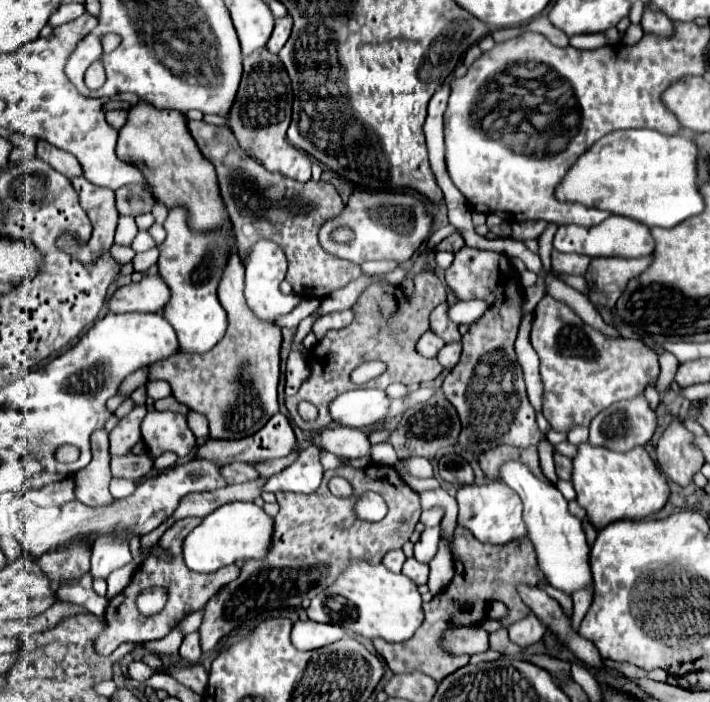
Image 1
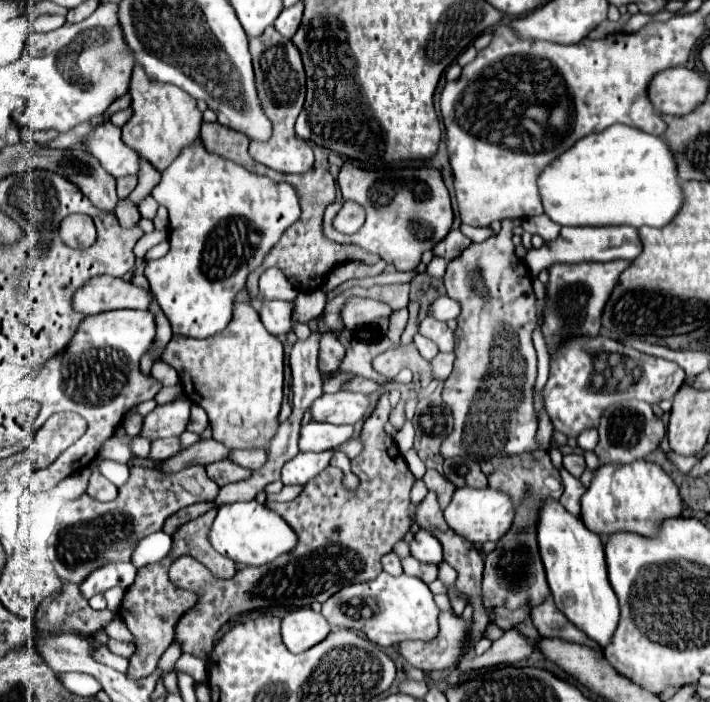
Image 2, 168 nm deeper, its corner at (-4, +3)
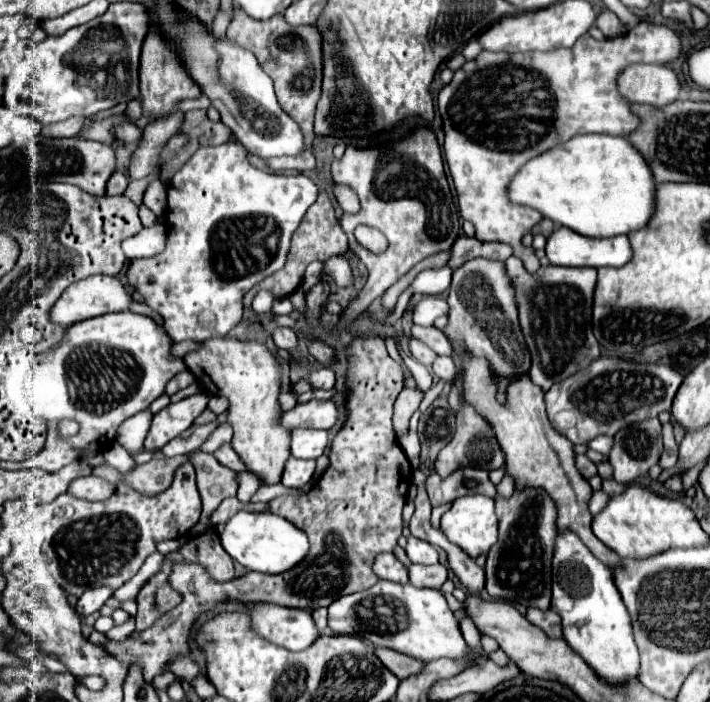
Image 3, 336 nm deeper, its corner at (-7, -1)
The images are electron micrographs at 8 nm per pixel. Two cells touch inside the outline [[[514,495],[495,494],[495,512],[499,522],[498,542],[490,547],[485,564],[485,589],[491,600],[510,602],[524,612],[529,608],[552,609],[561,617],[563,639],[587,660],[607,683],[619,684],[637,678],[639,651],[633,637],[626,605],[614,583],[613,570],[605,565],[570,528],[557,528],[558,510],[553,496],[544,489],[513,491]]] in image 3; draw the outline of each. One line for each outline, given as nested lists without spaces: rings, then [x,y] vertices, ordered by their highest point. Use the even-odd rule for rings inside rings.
[[[544,489],[513,491],[514,495],[495,494],[495,512],[499,522],[498,542],[490,547],[485,564],[485,589],[491,600],[510,602],[524,612],[529,608],[551,608],[551,574],[558,510],[553,496]]]
[[[559,528],[555,536],[551,591],[551,609],[560,615],[563,639],[570,647],[607,683],[637,678],[639,651],[628,610],[614,583],[613,570],[595,557],[570,528]]]

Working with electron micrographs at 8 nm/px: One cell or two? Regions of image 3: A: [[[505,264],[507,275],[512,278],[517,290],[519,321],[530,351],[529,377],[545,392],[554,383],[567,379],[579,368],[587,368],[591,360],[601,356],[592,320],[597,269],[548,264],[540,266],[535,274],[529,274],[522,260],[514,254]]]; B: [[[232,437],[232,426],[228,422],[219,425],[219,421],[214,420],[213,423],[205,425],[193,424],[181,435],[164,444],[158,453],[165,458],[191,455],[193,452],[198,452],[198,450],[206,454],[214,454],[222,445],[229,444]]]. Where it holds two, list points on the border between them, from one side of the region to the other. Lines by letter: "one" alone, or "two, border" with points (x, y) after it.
A: one
B: two, border (219, 425), (205, 439), (199, 449)

